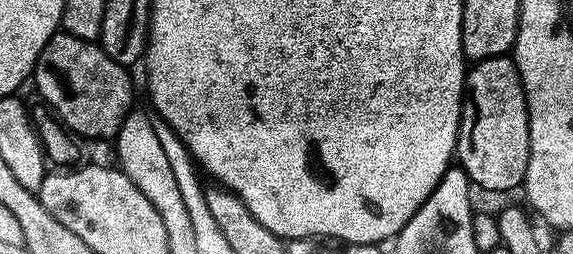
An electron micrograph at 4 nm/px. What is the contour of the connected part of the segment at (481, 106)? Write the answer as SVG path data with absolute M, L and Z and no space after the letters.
M512 56L488 57L486 61L478 61L468 70L465 79L465 92L467 94L464 106L461 110L461 126L457 136L456 160L459 167L468 175L470 182L489 193L509 193L512 189L520 190L525 184L527 175L527 163L529 162L529 104L525 101L525 88L521 85L521 77L517 74L517 64L513 62Z

